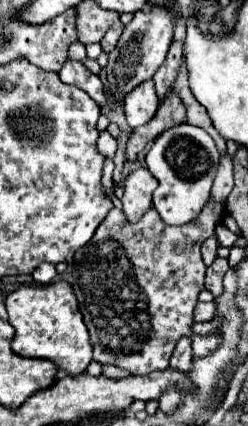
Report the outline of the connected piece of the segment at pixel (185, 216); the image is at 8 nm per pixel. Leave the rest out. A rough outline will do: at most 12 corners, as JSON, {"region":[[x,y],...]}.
{"region":[[175,125],[145,161],[167,225],[209,201],[219,151],[209,133]]}

